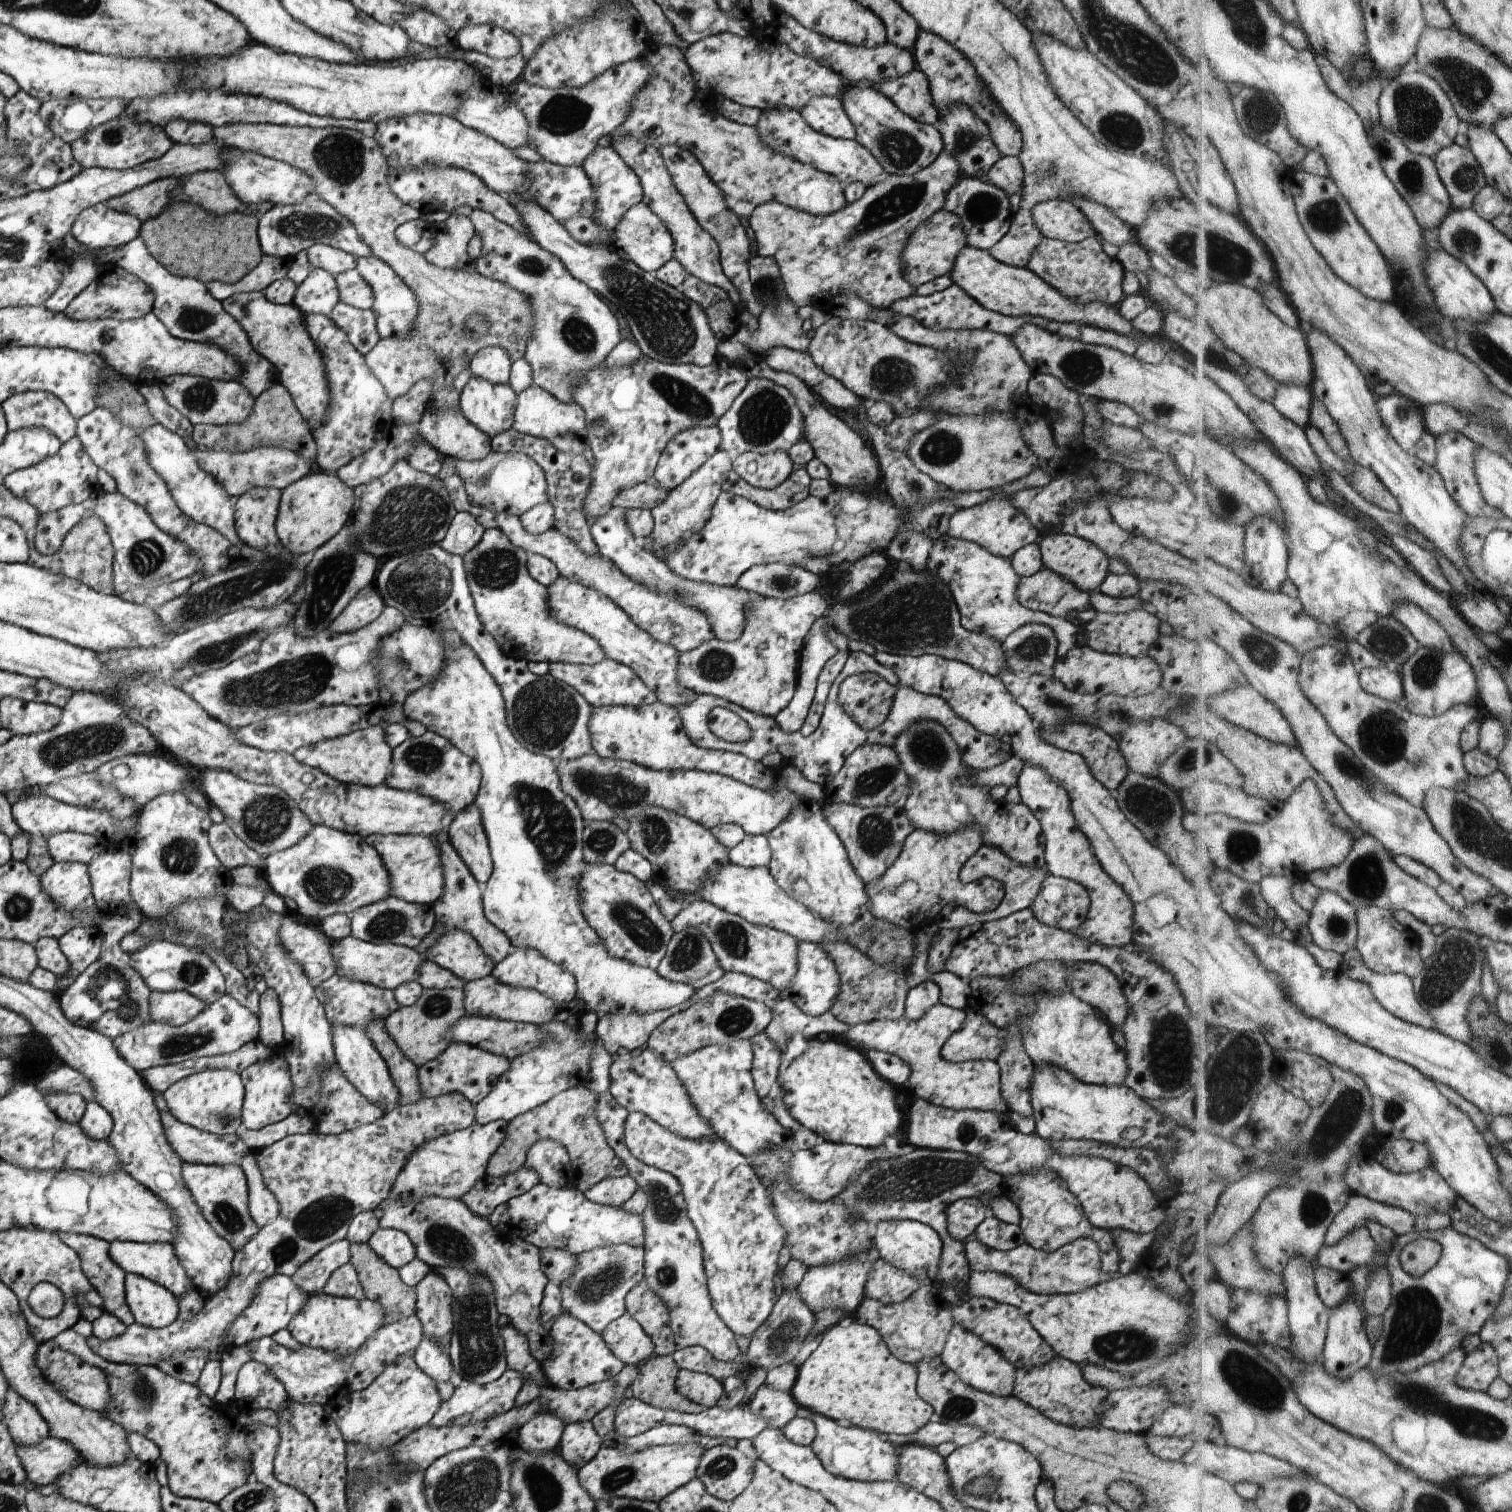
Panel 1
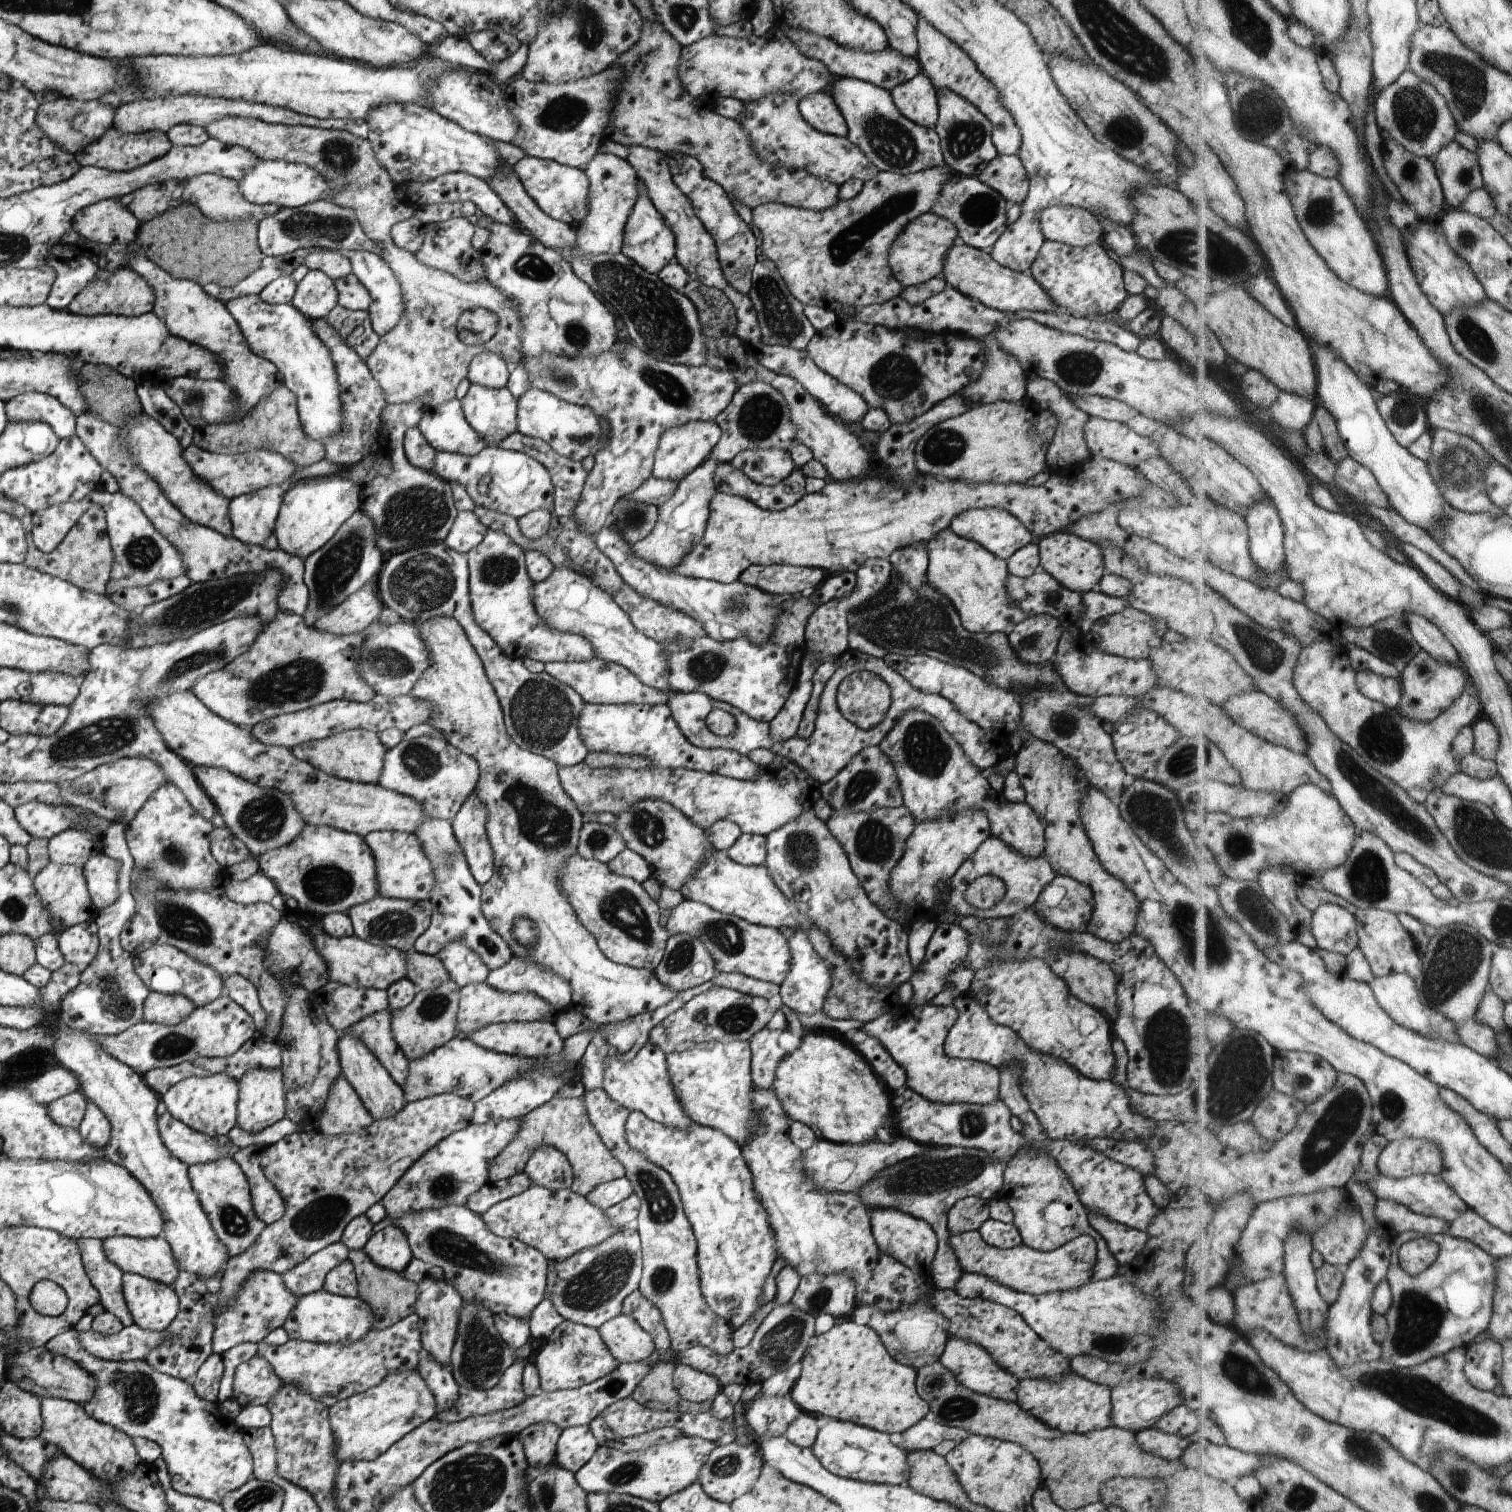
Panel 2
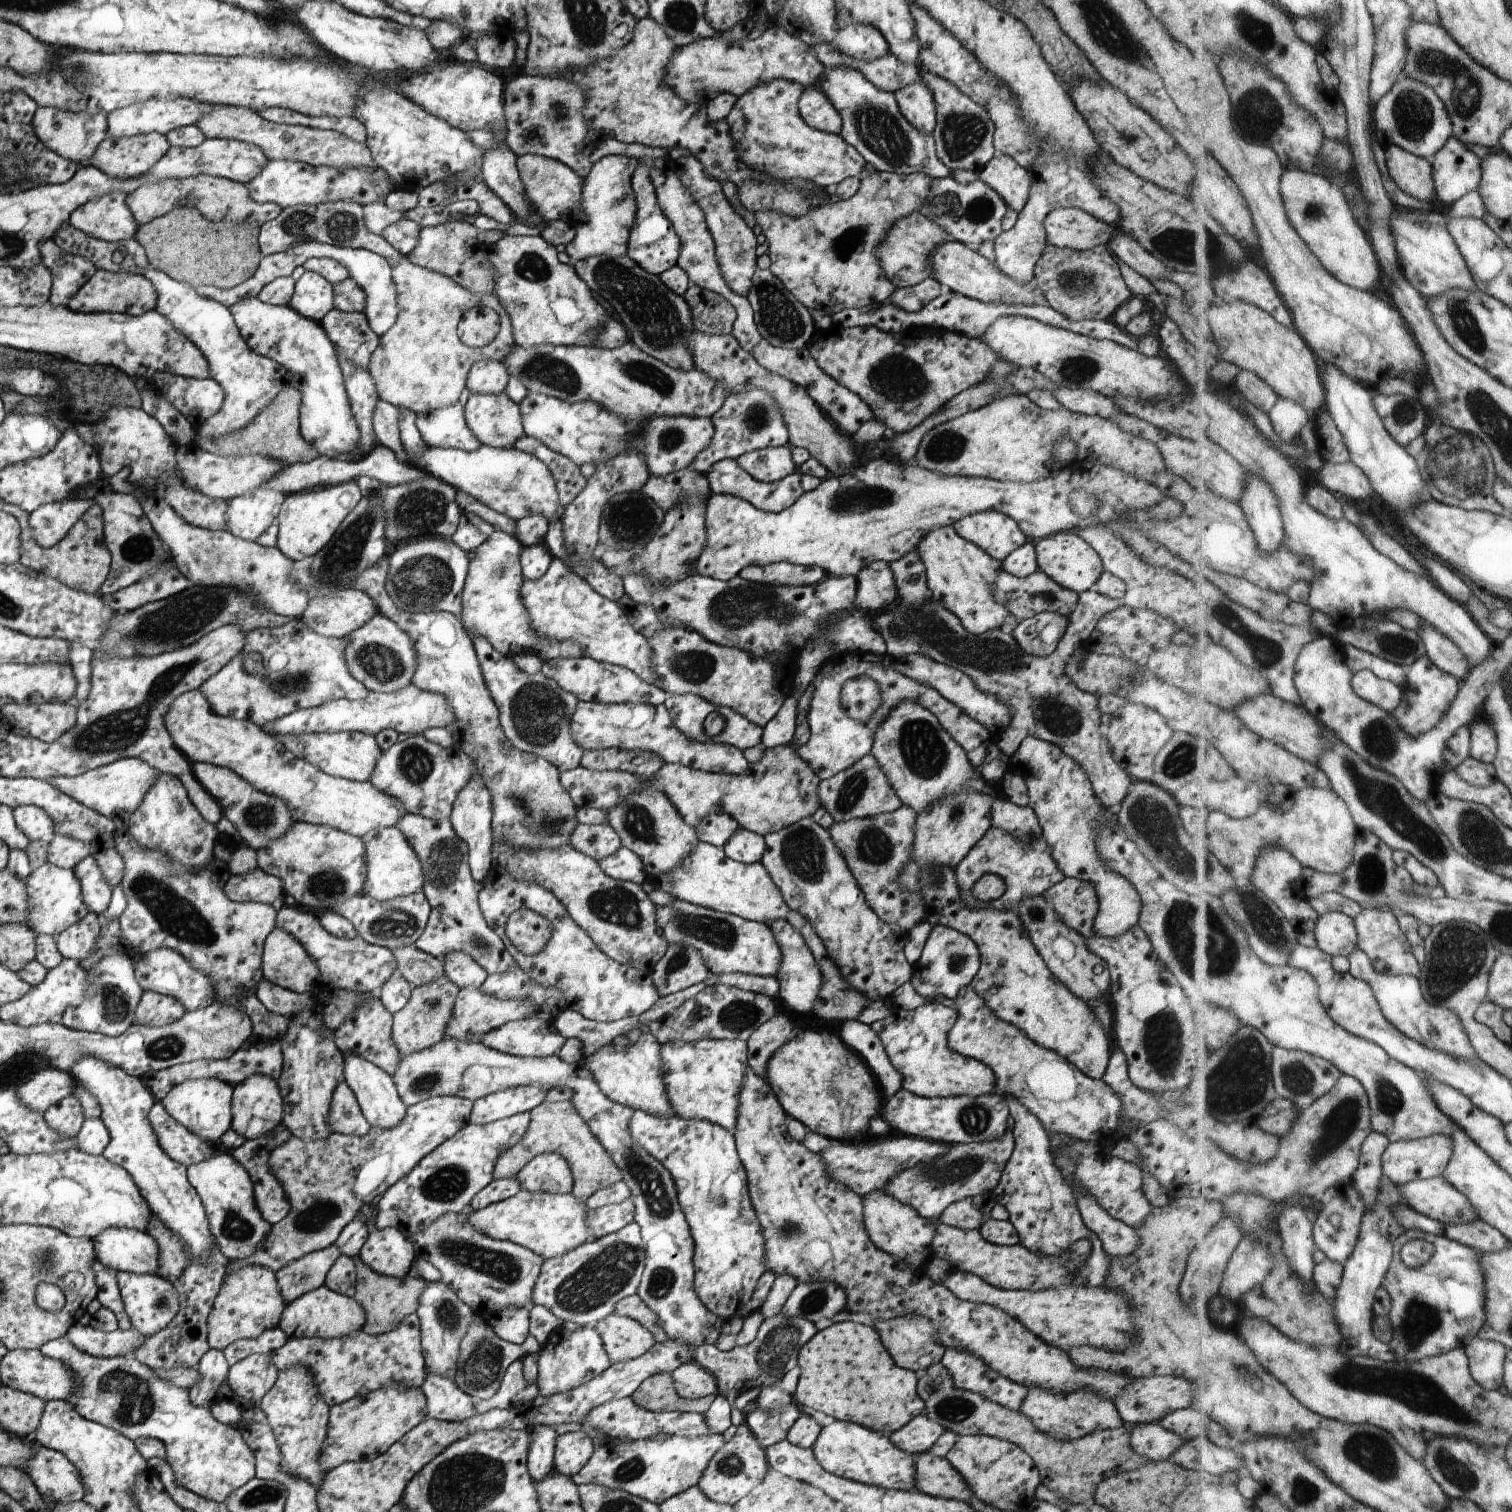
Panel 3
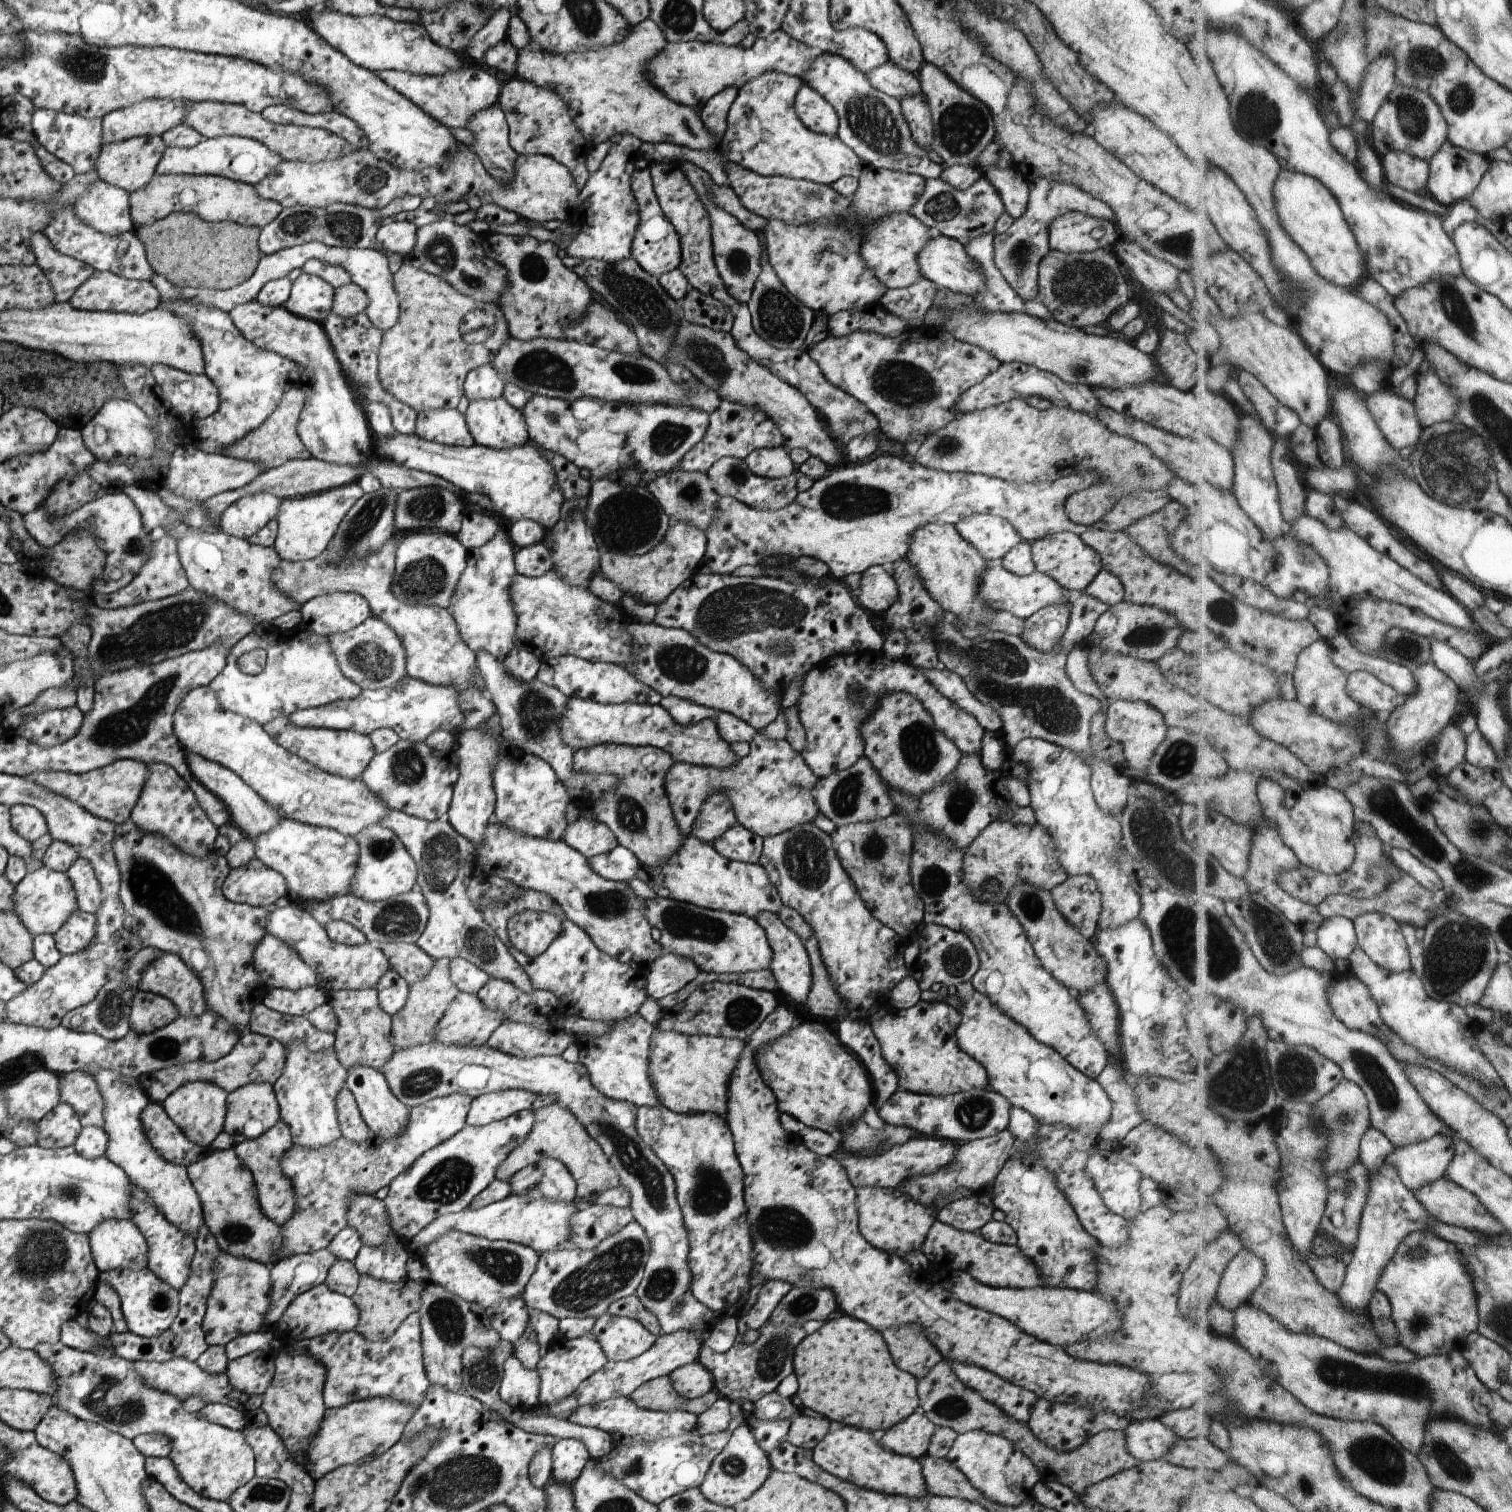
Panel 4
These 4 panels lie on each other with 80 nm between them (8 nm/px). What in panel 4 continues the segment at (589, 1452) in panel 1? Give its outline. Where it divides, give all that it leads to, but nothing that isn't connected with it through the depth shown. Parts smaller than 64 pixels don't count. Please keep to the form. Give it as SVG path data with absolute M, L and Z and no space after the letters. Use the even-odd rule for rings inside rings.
M558 1439L550 1448L551 1481L569 1486L590 1460L582 1442L573 1439Z

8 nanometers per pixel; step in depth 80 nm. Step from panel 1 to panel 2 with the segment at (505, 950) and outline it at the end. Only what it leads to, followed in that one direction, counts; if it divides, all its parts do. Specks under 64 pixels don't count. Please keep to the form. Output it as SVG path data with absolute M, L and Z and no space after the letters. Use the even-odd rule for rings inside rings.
M423 819L413 834L422 848L425 858L429 858L434 876L434 885L428 899L432 904L430 923L420 934L412 948L418 953L436 955L445 945L461 942L480 956L489 971L503 966L513 956L505 941L483 918L480 909L481 886L471 876L464 859L461 845L455 840L449 821L443 819Z

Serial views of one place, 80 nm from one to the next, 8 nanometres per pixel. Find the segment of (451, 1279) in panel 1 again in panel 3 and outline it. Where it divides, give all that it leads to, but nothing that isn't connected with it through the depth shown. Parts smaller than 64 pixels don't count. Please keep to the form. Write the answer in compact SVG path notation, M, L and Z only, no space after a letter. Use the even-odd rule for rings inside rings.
M478 1311L480 1317L473 1316L468 1324L465 1336L459 1345L457 1357L455 1384L465 1394L468 1394L475 1401L486 1401L498 1390L503 1373L507 1366L515 1359L520 1359L524 1354L537 1353L540 1346L529 1334L525 1337L523 1344L511 1345L493 1334L492 1328L487 1324L486 1314Z

